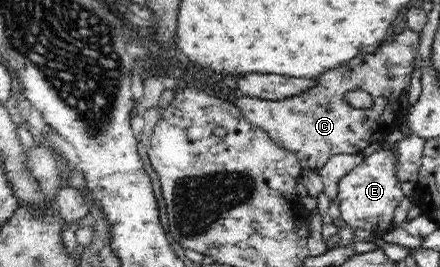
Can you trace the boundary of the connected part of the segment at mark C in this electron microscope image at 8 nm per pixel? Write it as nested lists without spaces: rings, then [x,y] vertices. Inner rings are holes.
[[[405,29],[395,40],[381,43],[373,53],[364,52],[350,59],[345,65],[337,67],[315,78],[316,87],[286,99],[266,100],[246,95],[236,99],[235,104],[241,109],[245,118],[255,126],[261,127],[268,137],[280,147],[291,151],[300,162],[303,169],[320,168],[333,155],[360,154],[368,145],[386,140],[389,133],[398,126],[399,117],[405,109],[400,100],[402,89],[407,89],[414,73],[414,61],[419,55],[420,34],[417,31]],[[362,89],[370,93],[374,104],[370,108],[354,108],[344,99],[347,91]]]

